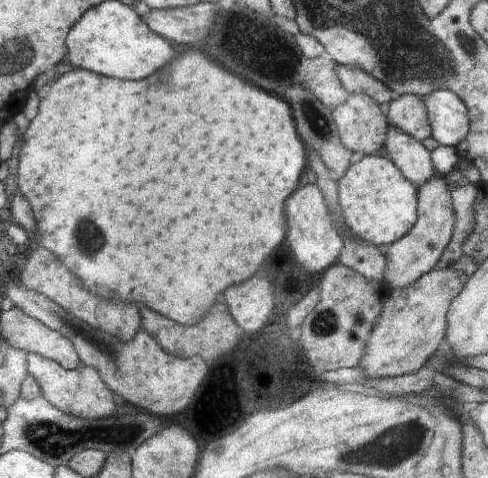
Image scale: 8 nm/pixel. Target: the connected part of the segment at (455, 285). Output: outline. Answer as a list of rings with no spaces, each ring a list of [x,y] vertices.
[[[452,267],[433,268],[412,286],[390,290],[385,302],[385,315],[369,339],[369,351],[361,359],[361,367],[369,379],[413,374],[427,366],[432,354],[444,347],[448,333],[448,313],[467,285],[468,276]]]

